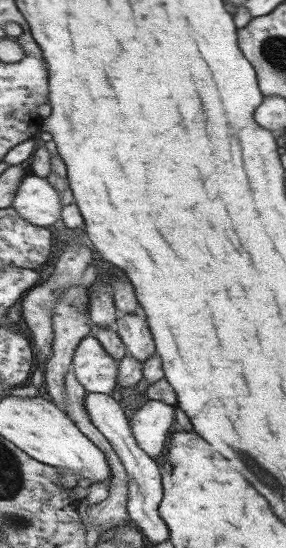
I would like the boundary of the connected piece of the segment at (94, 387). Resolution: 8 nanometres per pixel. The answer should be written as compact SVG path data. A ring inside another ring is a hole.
M88 336L75 353L73 367L89 392L109 394L114 393L116 387L120 385L121 362L118 358L112 357L97 336Z

